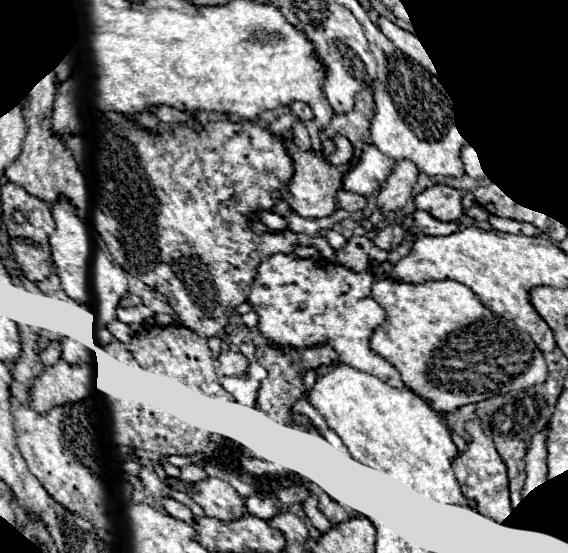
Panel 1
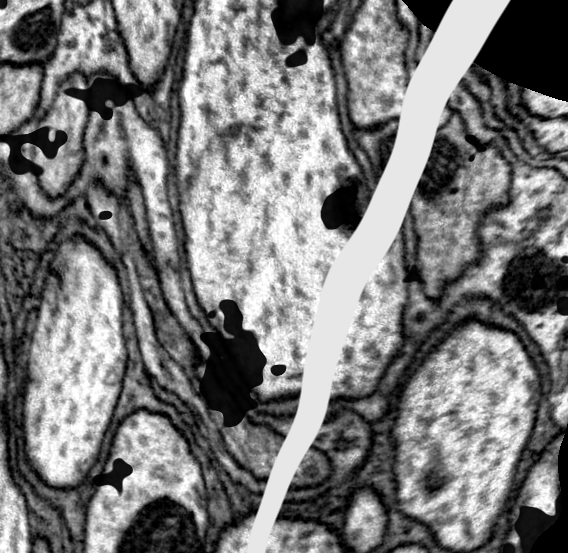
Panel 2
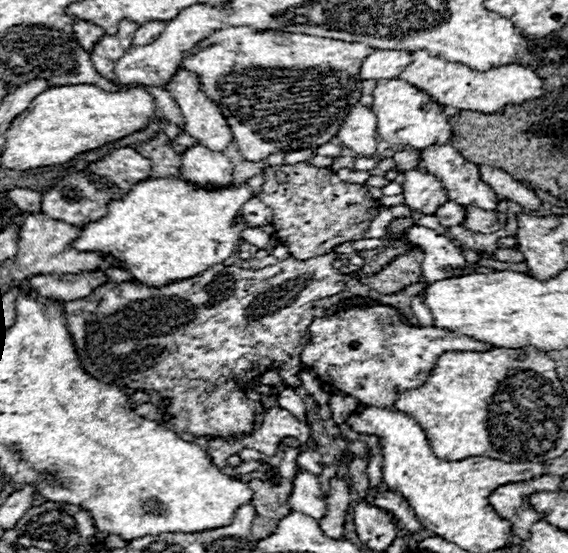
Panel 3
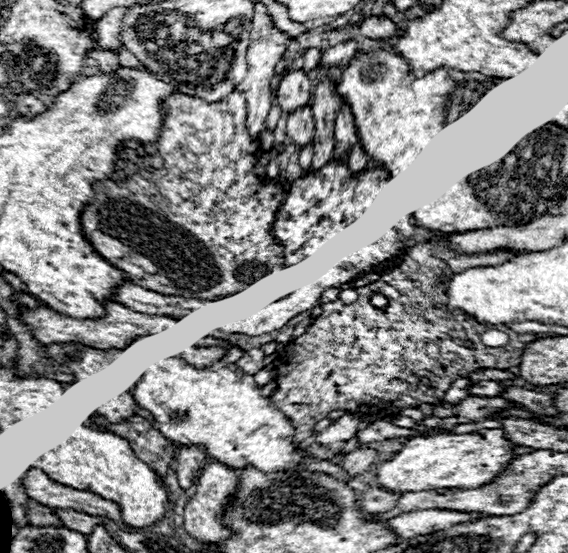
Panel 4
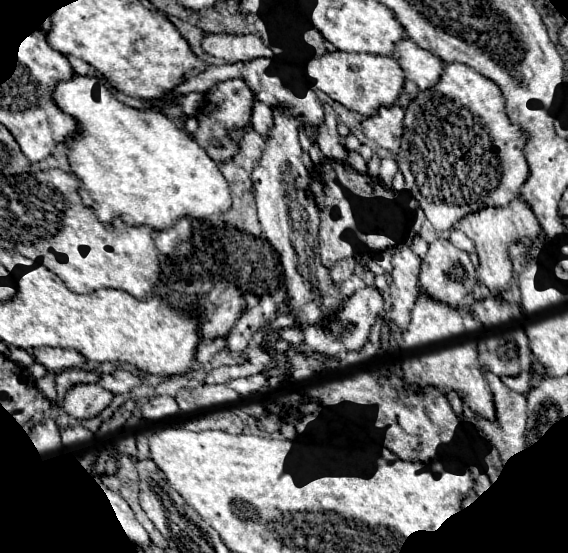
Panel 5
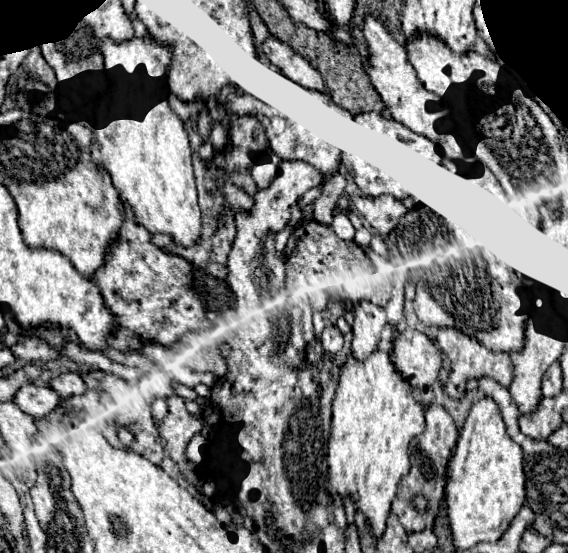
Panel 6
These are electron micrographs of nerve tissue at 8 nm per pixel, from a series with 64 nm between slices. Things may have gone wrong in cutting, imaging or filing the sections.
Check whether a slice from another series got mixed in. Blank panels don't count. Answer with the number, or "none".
2

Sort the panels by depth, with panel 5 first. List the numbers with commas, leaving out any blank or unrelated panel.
5, 6, 3, 1, 4

